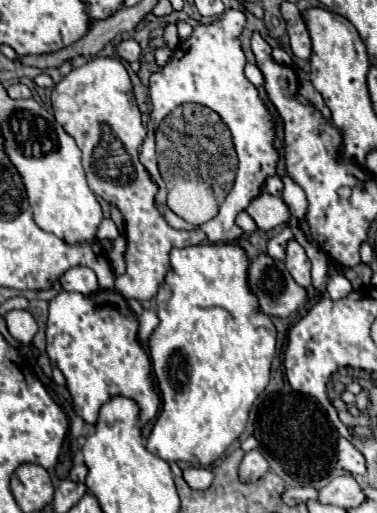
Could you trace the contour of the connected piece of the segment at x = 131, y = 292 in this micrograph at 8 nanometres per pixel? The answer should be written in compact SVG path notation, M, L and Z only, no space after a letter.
M96 57L88 61L86 65L72 69L54 89L52 89L52 109L56 121L62 125L62 129L76 141L76 145L82 151L82 165L86 171L88 187L100 195L104 201L110 205L116 205L120 213L124 215L124 225L126 225L126 273L116 277L116 291L124 299L138 299L146 301L156 297L156 291L160 283L164 281L166 271L170 269L168 263L168 253L174 247L190 247L198 245L204 241L204 233L198 231L178 231L172 229L164 217L158 213L154 205L154 195L156 195L156 185L148 179L148 173L138 161L138 149L146 137L146 127L142 125L140 111L132 93L132 83L128 77L128 71L120 63L118 57Z

